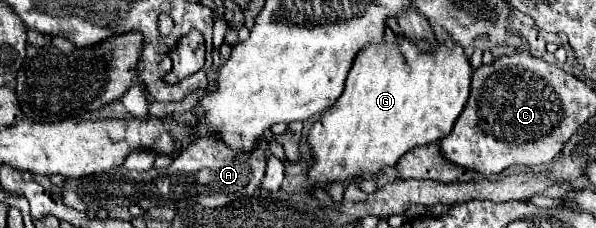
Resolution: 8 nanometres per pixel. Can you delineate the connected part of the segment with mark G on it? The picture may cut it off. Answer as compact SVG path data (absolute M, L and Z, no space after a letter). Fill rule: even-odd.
M396 35L396 41L392 43L380 43L380 45L366 45L354 59L354 65L348 73L348 79L346 79L346 87L344 87L344 93L338 97L338 101L332 105L332 109L326 109L322 113L322 119L318 119L314 123L314 127L310 129L310 135L308 135L308 143L310 143L310 149L312 149L312 169L308 171L308 177L310 177L310 183L312 187L316 185L324 185L328 181L348 181L348 179L354 179L354 177L360 177L364 173L378 173L382 171L384 167L394 167L398 163L398 159L402 155L406 155L410 149L418 147L418 145L430 145L430 143L436 143L440 141L442 137L448 137L456 119L460 117L460 113L464 111L466 107L466 101L470 97L470 79L472 79L472 67L470 67L470 59L466 55L466 51L460 47L460 45L452 45L448 47L444 41L438 41L434 43L430 49L420 49L416 45L416 41L404 37L404 35Z

